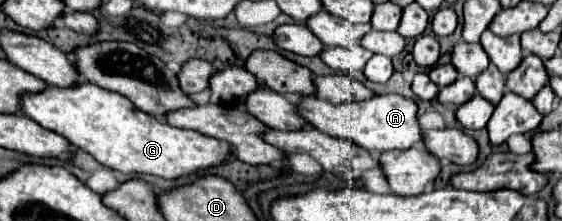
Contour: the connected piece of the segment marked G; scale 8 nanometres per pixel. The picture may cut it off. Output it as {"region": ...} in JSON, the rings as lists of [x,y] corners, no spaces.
{"region":[[[92,83],[70,89],[50,85],[48,91],[26,95],[22,99],[22,111],[44,129],[66,137],[74,147],[90,153],[102,165],[122,173],[150,173],[162,179],[180,179],[232,159],[228,143],[172,127],[162,119],[142,113],[126,97]]]}

